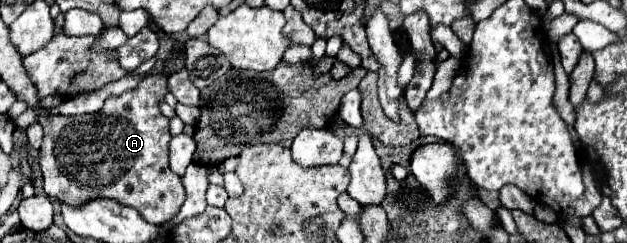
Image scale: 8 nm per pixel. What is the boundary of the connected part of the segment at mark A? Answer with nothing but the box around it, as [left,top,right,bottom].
[39,74,185,224]

